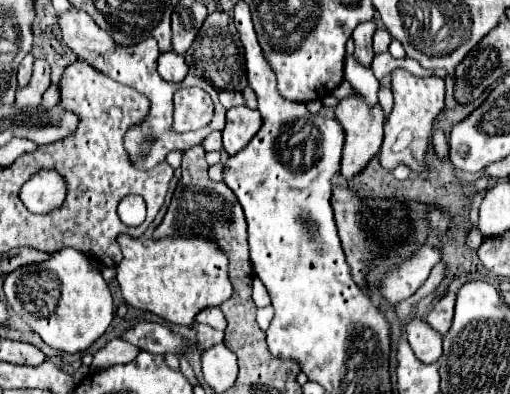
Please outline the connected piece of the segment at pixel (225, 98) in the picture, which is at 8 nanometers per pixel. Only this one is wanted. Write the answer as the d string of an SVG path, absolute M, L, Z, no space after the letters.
M221 91L219 93L219 101L221 101L221 105L225 109L231 109L235 105L243 105L245 103L243 97L241 97L241 93L237 93L237 91Z

